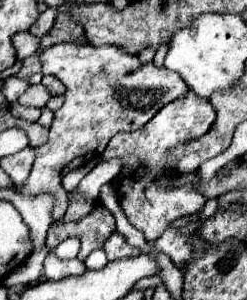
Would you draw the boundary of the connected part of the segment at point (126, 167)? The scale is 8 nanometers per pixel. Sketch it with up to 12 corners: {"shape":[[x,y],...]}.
{"shape":[[189,90],[101,160],[127,220],[149,242],[203,210],[197,186],[171,188],[171,148],[201,138],[215,110]]}

